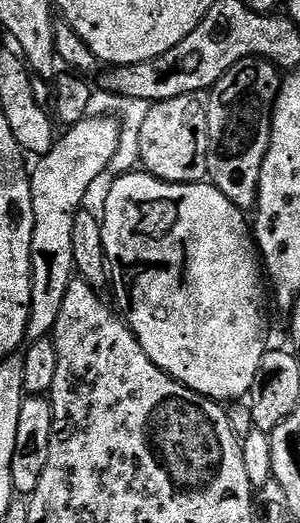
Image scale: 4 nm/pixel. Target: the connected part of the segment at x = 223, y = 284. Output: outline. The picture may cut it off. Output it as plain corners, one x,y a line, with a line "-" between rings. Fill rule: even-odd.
133,170
124,176
117,176
111,181
108,197
104,200
104,214
102,213
102,242
105,246
105,258
111,275
120,276
122,283
128,287
128,316
126,323
132,333
138,338
142,350
168,376
173,376
179,384
184,384
190,390
207,396
217,402
236,400
239,396
247,397
256,387
260,363
266,353
264,339
268,336
268,320
264,317
264,292
260,289
262,280
262,261
258,255
253,229
244,221
245,213
226,194
222,194
211,182
199,184
171,184
159,180
143,170

